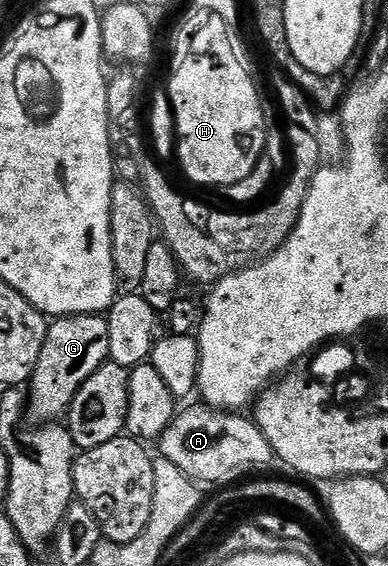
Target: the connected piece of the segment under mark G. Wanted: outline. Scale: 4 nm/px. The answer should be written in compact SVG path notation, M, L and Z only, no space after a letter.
M103 315L53 319L42 342L40 360L26 388L27 415L31 419L33 416L36 422L59 421L71 409L74 394L78 394L82 382L104 367L108 360L109 346L110 330Z

